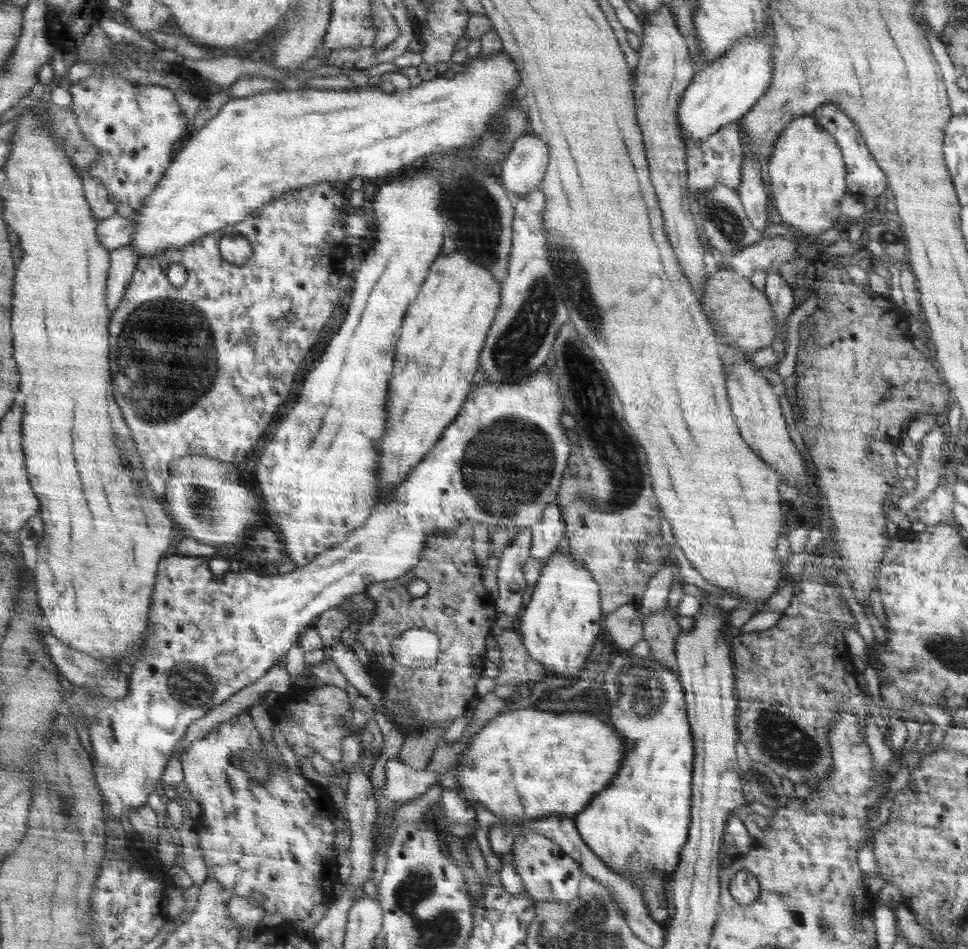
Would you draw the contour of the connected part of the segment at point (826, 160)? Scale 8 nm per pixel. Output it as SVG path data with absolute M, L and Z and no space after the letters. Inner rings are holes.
M809 114L799 116L779 132L767 168L775 210L781 222L807 236L827 232L839 216L839 200L845 196L843 158L833 136L821 130Z

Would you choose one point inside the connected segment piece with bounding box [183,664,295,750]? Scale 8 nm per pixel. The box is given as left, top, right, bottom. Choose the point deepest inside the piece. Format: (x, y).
(278, 679)

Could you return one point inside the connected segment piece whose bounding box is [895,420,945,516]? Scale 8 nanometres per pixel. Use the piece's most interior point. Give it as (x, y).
(929, 466)

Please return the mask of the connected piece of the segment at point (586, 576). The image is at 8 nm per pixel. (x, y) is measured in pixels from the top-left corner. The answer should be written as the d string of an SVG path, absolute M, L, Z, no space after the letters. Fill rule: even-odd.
M563 546L547 560L543 574L533 588L531 602L521 612L525 646L531 656L553 670L553 674L571 676L583 664L599 634L603 612L603 608L599 608L599 586L593 580L593 574L583 566L583 560L567 552L567 546Z

